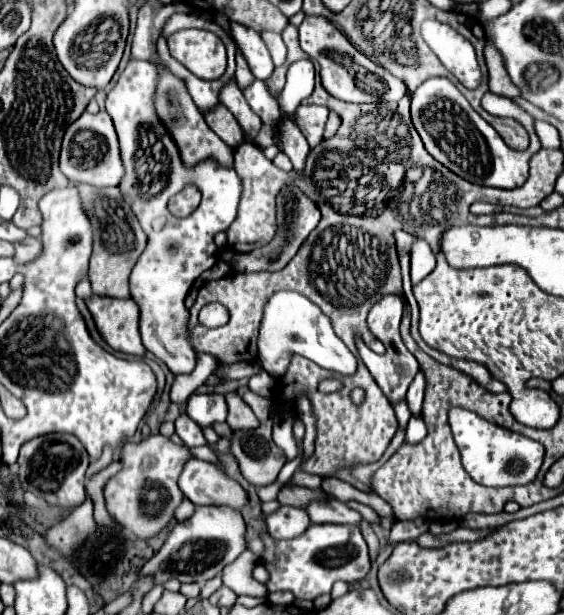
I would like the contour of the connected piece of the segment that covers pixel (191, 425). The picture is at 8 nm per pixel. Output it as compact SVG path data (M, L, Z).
M181 414L175 420L175 428L177 428L177 434L179 434L179 438L183 440L185 446L195 448L195 446L205 446L207 444L201 428L191 418L187 418L187 414Z

